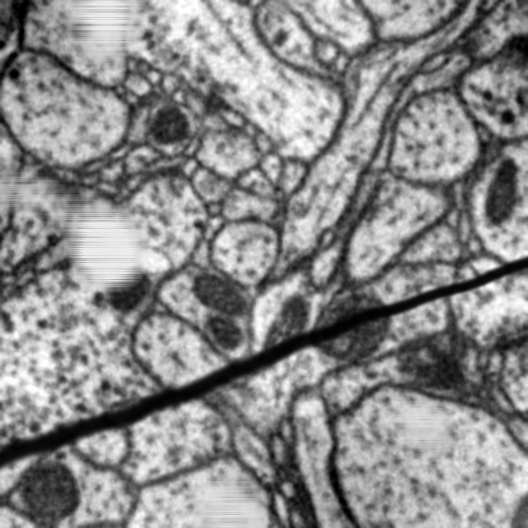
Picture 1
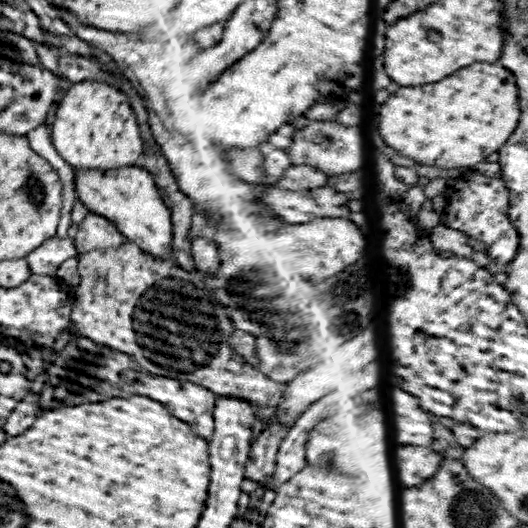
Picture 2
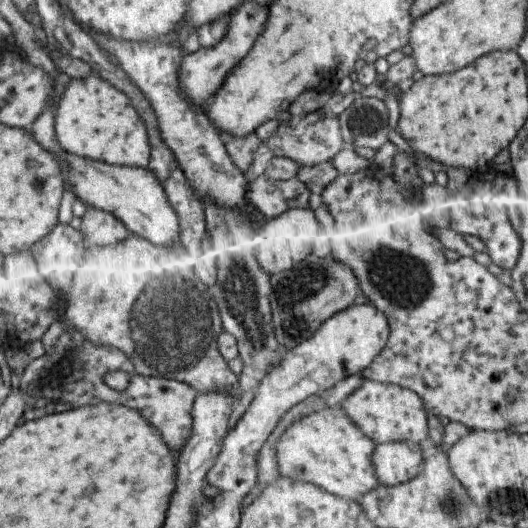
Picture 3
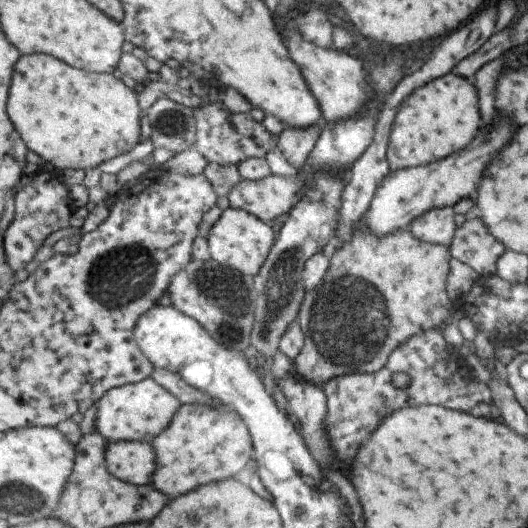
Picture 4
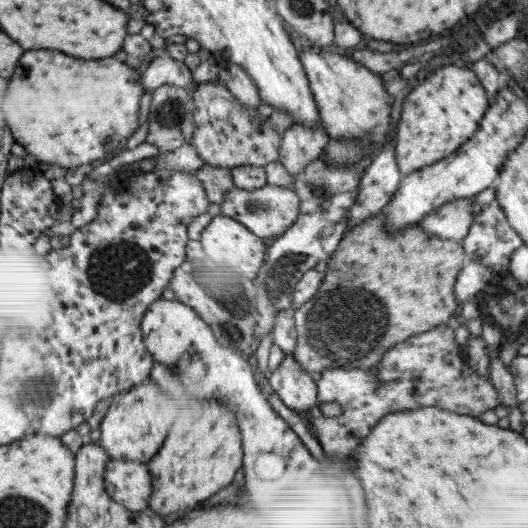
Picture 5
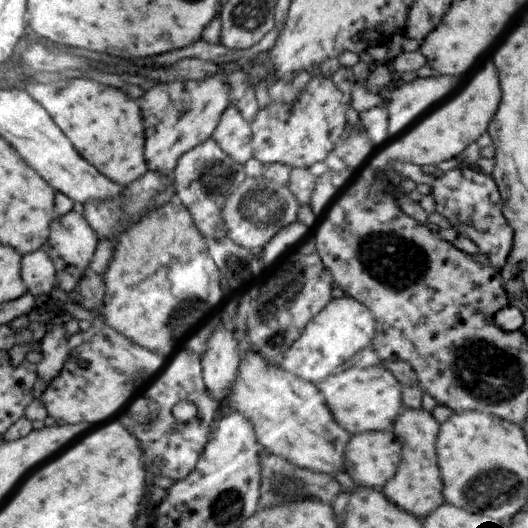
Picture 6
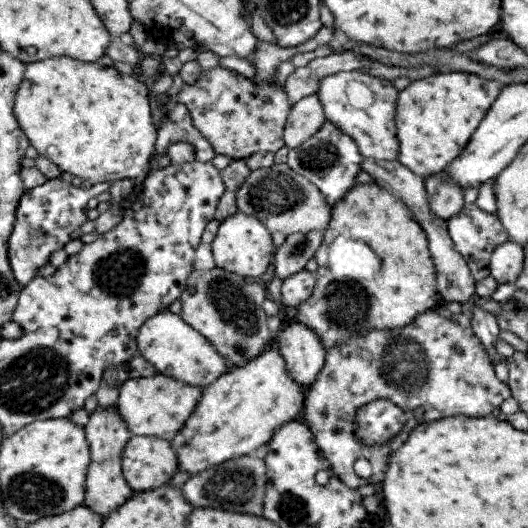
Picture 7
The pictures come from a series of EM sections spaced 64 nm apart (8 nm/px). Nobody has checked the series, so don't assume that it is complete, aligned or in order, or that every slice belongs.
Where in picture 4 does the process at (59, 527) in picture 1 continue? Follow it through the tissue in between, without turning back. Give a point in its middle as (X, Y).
(96, 501)

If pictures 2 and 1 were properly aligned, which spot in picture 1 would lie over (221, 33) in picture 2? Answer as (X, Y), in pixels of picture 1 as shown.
(317, 44)

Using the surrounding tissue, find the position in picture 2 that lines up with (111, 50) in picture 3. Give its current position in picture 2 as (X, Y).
(105, 49)

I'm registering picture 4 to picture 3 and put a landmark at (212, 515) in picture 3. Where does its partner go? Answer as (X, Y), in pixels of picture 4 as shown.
(308, 514)

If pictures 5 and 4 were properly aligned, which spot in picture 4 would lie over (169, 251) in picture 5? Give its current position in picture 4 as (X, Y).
(177, 254)

